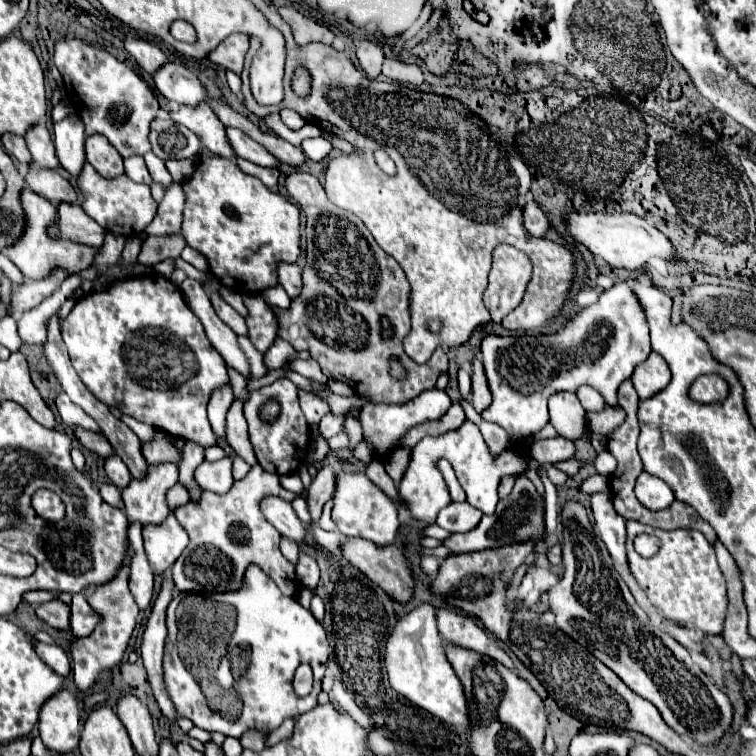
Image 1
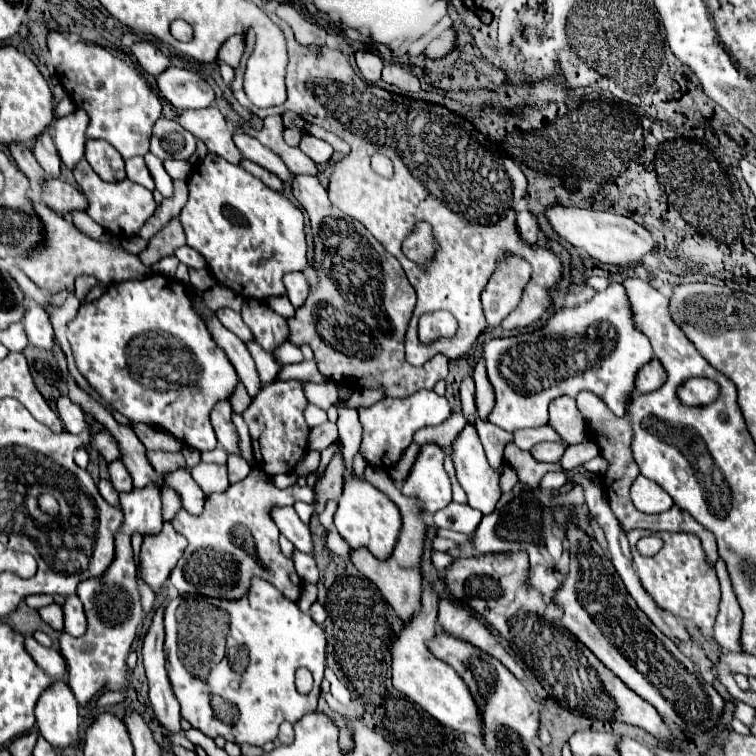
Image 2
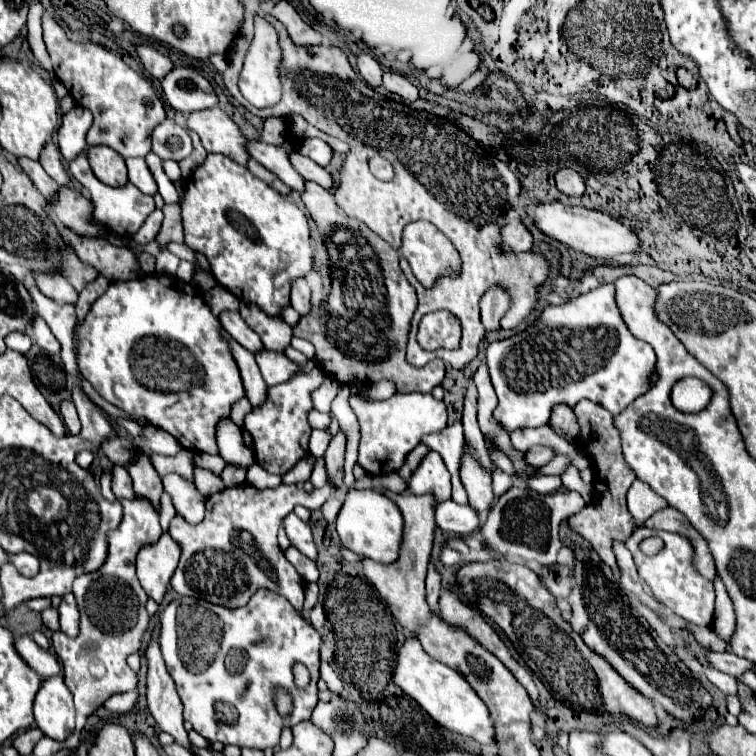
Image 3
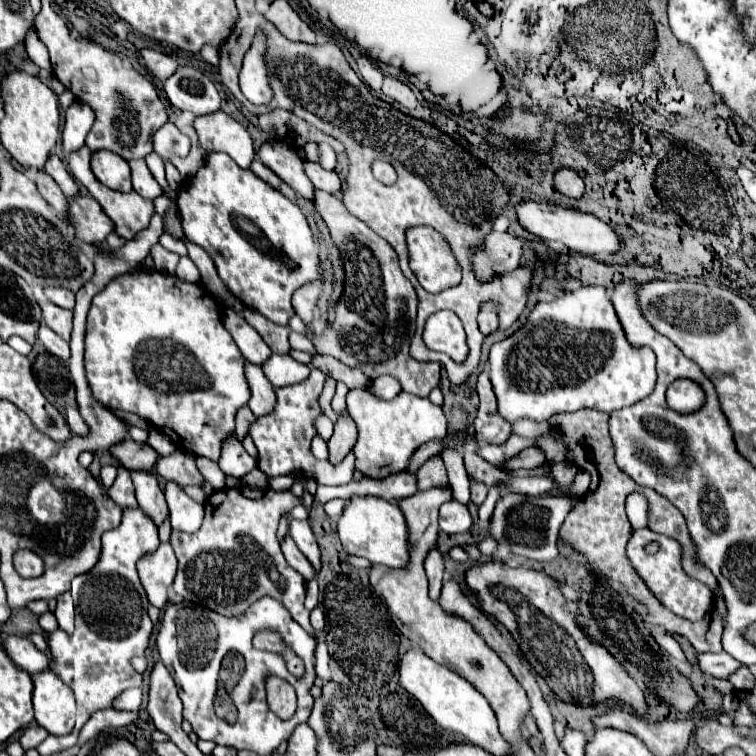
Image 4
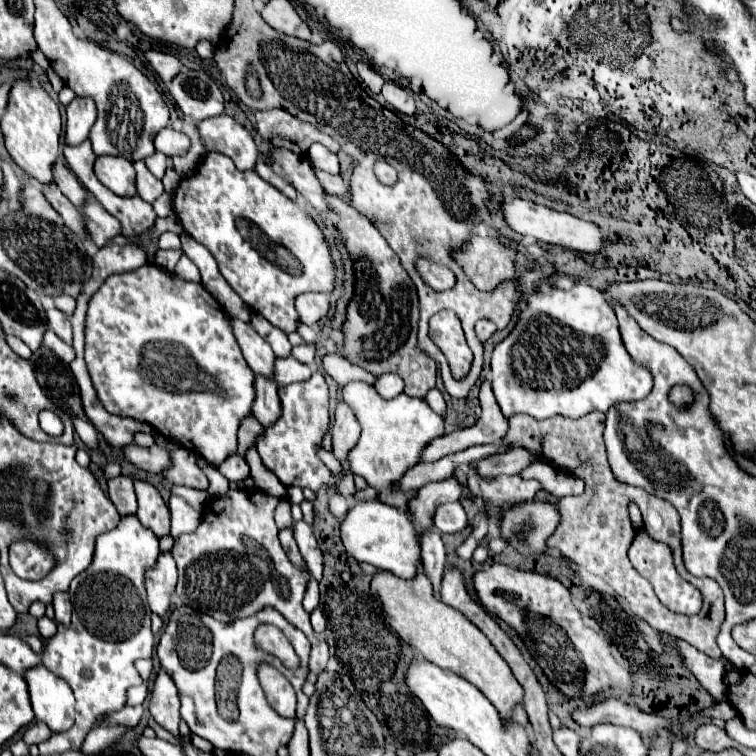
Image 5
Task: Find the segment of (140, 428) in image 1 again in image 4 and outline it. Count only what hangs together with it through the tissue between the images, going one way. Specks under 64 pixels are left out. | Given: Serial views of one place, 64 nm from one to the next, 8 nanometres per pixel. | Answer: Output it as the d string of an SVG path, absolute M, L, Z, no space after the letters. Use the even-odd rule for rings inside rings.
M150 428L148 434L150 434L148 436L148 446L152 446L160 456L168 456L168 454L172 454L176 450L176 446L170 442L170 438L166 434L162 434L160 430Z

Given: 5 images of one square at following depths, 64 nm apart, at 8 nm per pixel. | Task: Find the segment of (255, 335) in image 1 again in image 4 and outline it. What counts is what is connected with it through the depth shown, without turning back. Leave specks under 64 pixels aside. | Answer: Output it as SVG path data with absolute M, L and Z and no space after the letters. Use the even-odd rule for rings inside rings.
M244 308L242 314L262 336L262 340L272 348L274 354L288 354L290 352L290 344L288 344L288 328L278 326L268 322L260 312L252 310L252 308Z

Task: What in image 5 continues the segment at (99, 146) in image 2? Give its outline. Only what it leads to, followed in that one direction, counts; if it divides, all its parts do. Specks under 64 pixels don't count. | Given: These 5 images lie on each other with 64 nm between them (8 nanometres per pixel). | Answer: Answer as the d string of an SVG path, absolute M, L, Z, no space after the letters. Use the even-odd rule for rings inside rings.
M100 156L96 158L96 176L118 196L136 196L136 172L134 166L124 158Z

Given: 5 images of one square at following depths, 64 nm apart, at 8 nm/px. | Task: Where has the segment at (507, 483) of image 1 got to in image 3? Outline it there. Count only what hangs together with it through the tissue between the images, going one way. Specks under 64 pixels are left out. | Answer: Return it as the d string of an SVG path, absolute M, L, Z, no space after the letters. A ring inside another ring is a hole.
M494 448L494 450L490 450L488 452L490 454L490 458L492 458L492 462L502 470L502 472L506 472L506 474L513 474L514 467L510 458L500 450L500 448Z

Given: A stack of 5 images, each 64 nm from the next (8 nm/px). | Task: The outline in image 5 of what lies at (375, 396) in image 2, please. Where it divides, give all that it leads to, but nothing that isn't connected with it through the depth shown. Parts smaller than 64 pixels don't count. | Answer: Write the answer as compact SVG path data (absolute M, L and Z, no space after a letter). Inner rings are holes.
M376 382L374 386L376 386L378 394L384 398L394 398L404 392L404 382Z

